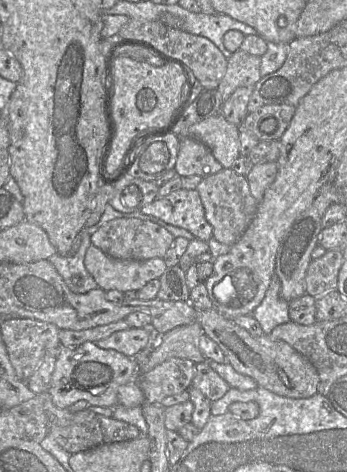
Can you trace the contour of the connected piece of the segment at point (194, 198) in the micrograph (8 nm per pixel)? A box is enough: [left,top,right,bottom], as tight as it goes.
[140,189,213,242]

